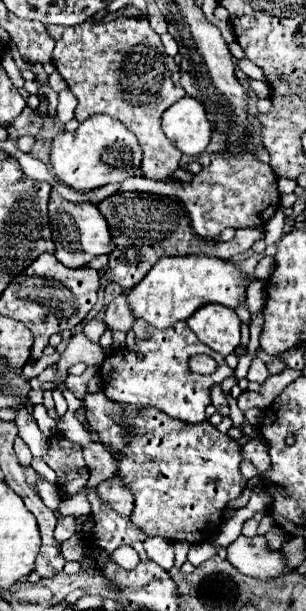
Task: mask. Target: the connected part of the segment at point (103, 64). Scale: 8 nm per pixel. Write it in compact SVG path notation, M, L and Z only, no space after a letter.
M117 16L113 20L105 22L83 22L73 28L65 26L47 26L49 36L55 40L55 50L53 50L53 64L59 70L59 74L65 78L69 90L77 98L75 106L75 118L79 122L85 122L93 114L109 114L117 120L121 120L139 140L143 148L143 162L141 162L141 172L145 178L151 180L173 180L171 174L179 168L181 152L171 144L163 130L161 130L161 114L181 100L185 96L185 90L179 84L179 68L175 60L163 50L161 38L153 32L149 26L147 16Z

